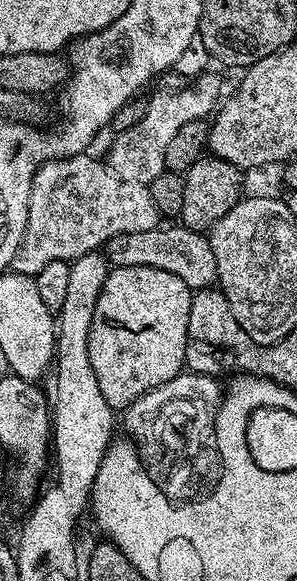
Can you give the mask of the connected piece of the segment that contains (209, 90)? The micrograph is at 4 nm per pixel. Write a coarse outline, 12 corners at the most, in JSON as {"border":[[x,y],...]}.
{"border":[[219,79],[153,96],[112,141],[111,174],[144,185],[167,170],[181,125],[206,120]]}

